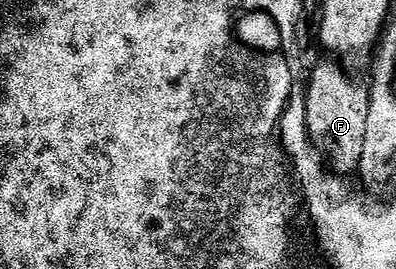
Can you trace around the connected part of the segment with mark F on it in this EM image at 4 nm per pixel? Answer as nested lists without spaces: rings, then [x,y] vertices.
[[[339,59],[320,60],[312,68],[306,87],[306,131],[317,149],[324,151],[328,164],[336,172],[355,173],[360,166],[362,146],[366,142],[366,114],[370,114],[367,83],[359,84]]]

